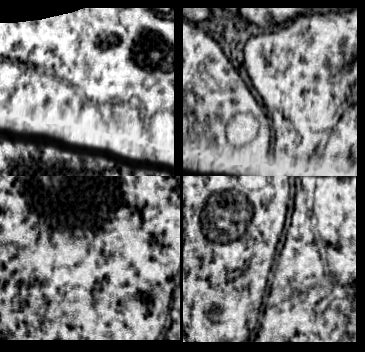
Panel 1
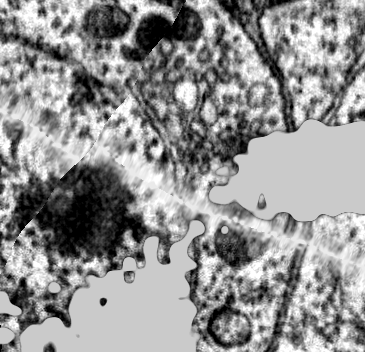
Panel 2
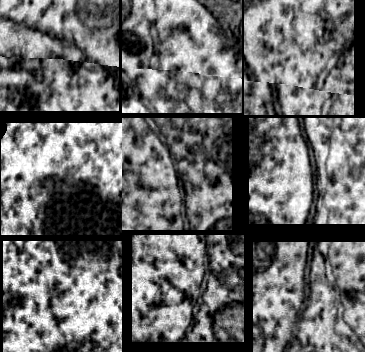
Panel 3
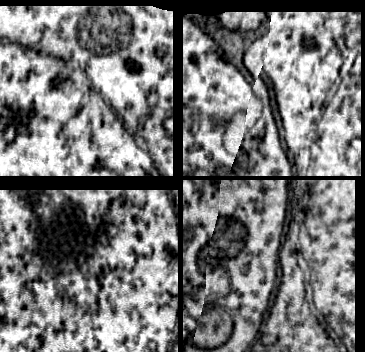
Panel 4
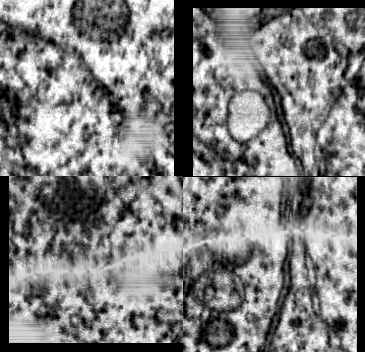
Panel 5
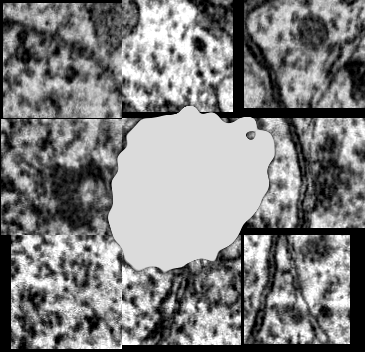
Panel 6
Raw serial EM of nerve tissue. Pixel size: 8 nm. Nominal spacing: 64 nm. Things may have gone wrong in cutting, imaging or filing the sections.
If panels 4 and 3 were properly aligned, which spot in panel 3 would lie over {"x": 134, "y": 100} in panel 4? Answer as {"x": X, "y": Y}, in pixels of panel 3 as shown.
{"x": 153, "y": 80}

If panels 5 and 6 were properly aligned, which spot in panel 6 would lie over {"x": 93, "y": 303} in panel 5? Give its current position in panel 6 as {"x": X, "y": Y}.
{"x": 88, "y": 309}

